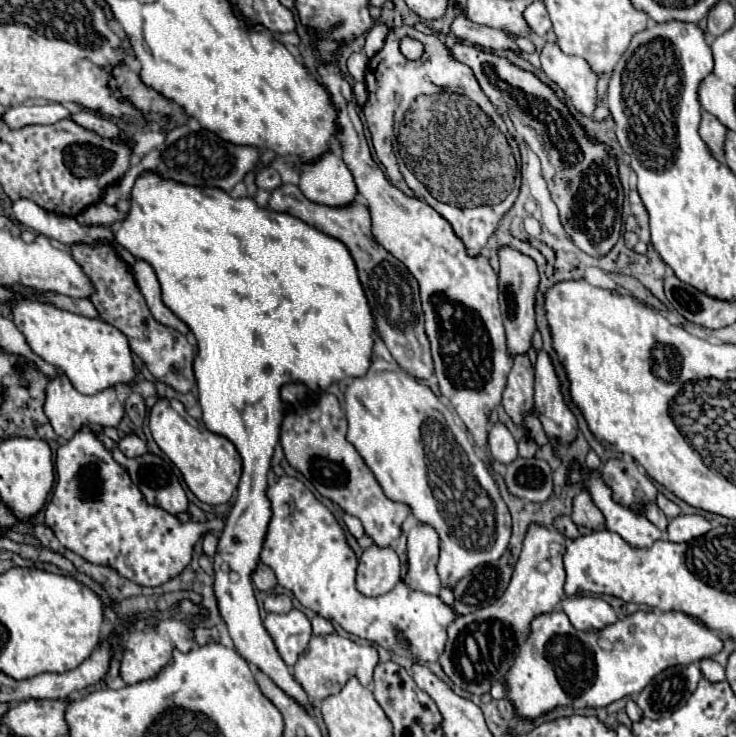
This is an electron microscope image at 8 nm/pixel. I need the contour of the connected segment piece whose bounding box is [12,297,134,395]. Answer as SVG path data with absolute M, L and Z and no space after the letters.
M22 297L12 303L12 321L32 351L62 369L70 383L82 393L98 393L116 383L130 383L134 379L134 363L126 335L102 319L82 317L50 303Z

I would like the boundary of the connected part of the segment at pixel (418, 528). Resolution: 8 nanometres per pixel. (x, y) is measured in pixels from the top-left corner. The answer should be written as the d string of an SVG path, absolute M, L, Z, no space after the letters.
M416 523L408 533L408 573L404 577L406 585L430 595L438 595L440 579L436 573L440 553L440 539L434 527L426 523Z

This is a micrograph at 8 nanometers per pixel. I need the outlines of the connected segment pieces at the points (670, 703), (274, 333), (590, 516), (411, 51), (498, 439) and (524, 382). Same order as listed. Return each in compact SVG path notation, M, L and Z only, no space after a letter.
M692 663L688 667L672 667L656 675L632 699L638 703L638 707L644 711L644 717L648 719L670 717L678 707L686 705L700 679L702 673L698 663Z
M144 171L142 175L138 175L138 183L134 183L134 191L130 191L130 211L128 211L126 219L120 221L118 227L116 227L116 241L120 245L124 245L136 259L146 259L146 263L150 263L150 267L154 267L154 271L158 275L158 281L162 285L162 301L194 333L196 345L198 345L198 355L194 359L194 375L196 375L196 383L198 383L202 421L206 423L206 427L212 433L230 439L234 443L234 447L238 449L240 457L242 457L242 477L240 477L240 485L238 485L238 495L236 495L234 507L232 507L232 511L228 515L226 529L220 535L218 553L214 555L214 569L216 569L214 591L216 591L220 615L222 615L224 623L228 625L228 631L230 631L230 637L232 637L232 641L236 645L236 651L248 663L254 663L260 671L264 671L288 697L292 697L294 701L298 701L302 707L312 709L306 691L302 689L300 683L296 683L296 679L292 677L290 669L286 667L286 663L278 655L278 651L274 647L274 641L270 639L268 631L262 625L262 619L260 619L260 613L258 613L258 605L256 605L256 599L254 599L254 591L252 591L252 585L250 585L250 575L252 575L252 571L254 571L254 567L258 563L258 555L262 551L262 541L266 537L266 527L268 527L268 521L270 521L270 515L272 515L270 501L266 497L266 475L268 475L268 469L270 469L270 459L272 459L274 445L279 442L280 425L282 419L284 419L284 403L280 399L280 387L284 383L300 383L302 381L312 391L318 391L318 389L324 391L326 387L330 387L332 383L336 383L336 381L340 381L344 377L362 377L362 375L366 375L368 367L370 367L370 359L372 359L372 353L374 353L374 339L372 339L374 317L372 317L372 311L370 311L368 303L366 303L362 285L358 281L354 259L346 251L344 243L338 243L338 239L330 239L322 231L318 231L318 229L302 223L298 217L292 217L288 213L276 213L272 209L262 209L262 207L256 205L256 201L252 197L232 199L222 189L186 187L184 183L174 183L172 179L158 179L158 173L154 173L154 171Z
M584 489L574 497L574 505L572 505L572 515L570 515L570 517L572 517L572 521L574 521L576 525L588 527L588 529L592 529L592 531L606 529L602 511L594 505L590 493L584 491Z
M404 37L404 39L402 39L400 49L402 49L402 53L404 53L408 59L420 59L422 53L424 53L424 45L422 45L420 41L410 39L410 37Z
M494 423L488 431L488 447L498 463L512 463L518 457L518 447L506 425Z
M516 355L502 397L502 405L516 425L522 425L524 413L534 407L532 397L534 397L534 369L528 361L528 355Z

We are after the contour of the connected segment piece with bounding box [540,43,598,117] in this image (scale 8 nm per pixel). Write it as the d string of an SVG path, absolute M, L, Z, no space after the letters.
M546 43L540 53L540 61L546 77L566 93L574 109L586 117L592 117L596 109L598 77L592 73L588 63L582 57L562 53L556 43Z

